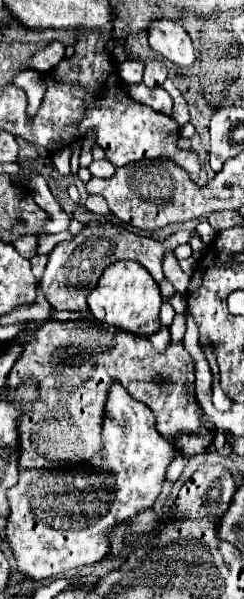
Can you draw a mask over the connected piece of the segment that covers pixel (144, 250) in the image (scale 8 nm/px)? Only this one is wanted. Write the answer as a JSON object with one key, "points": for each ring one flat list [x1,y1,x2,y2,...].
{"points":[[124,230,124,236,74,236,70,242,62,242,52,250,52,254,48,258,48,266,44,270,44,276,40,278,40,290,44,292,48,304,54,310,86,312,88,310,86,296,90,294,90,290,96,286,100,274,110,264,114,264,118,260,134,260,134,262,146,266,146,270,152,274,152,278,160,284,164,280,162,258,166,254,166,246,170,246,174,250,178,244,190,242,190,238,194,238,194,236,200,236,200,234,196,230,180,230,164,242,156,242,152,238,144,238,144,236,132,234,128,230]]}

